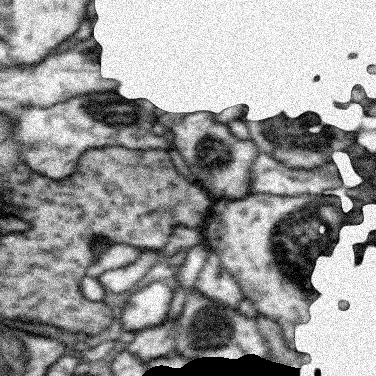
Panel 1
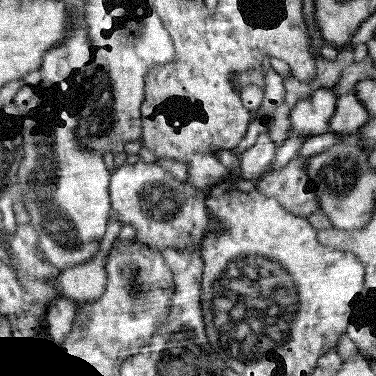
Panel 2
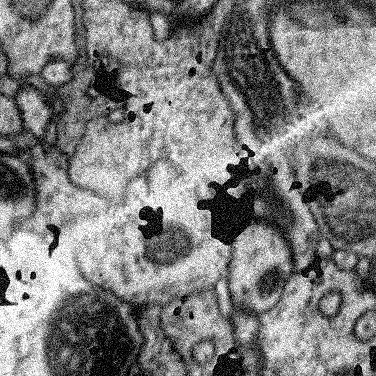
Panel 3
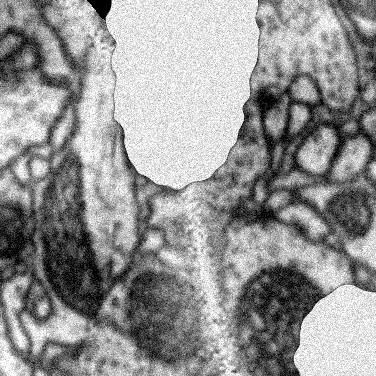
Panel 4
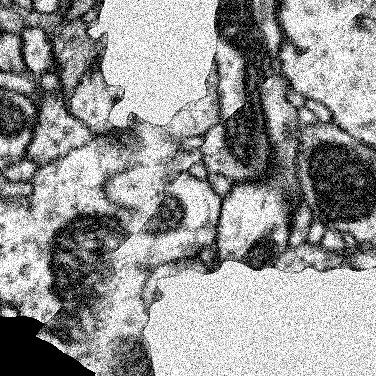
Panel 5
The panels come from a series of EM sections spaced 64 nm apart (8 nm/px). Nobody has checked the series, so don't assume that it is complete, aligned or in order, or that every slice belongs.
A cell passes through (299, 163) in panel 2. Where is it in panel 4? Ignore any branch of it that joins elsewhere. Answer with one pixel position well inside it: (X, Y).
(299, 215)

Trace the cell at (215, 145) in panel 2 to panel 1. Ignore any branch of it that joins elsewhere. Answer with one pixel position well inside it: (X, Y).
(119, 197)

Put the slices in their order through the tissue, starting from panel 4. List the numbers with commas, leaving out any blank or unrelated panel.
4, 1, 2, 5, 3

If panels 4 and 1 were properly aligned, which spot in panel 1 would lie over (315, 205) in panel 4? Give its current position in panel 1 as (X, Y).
(206, 291)

